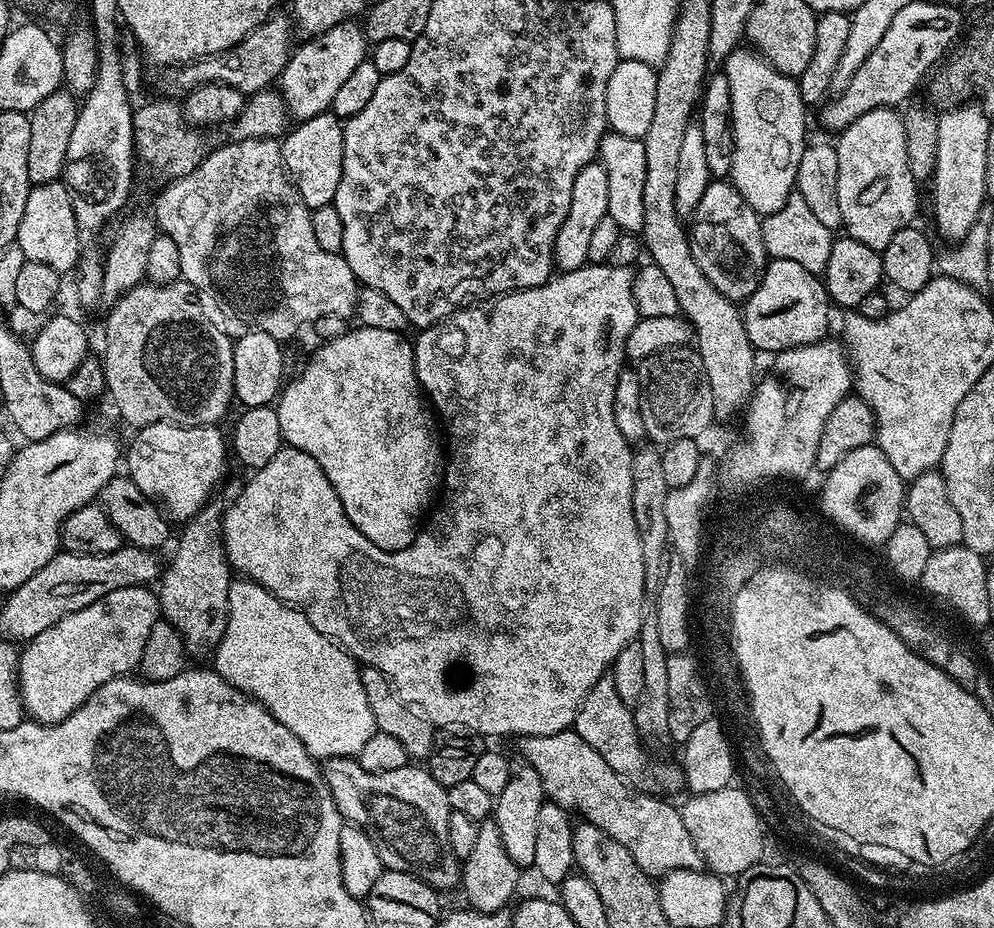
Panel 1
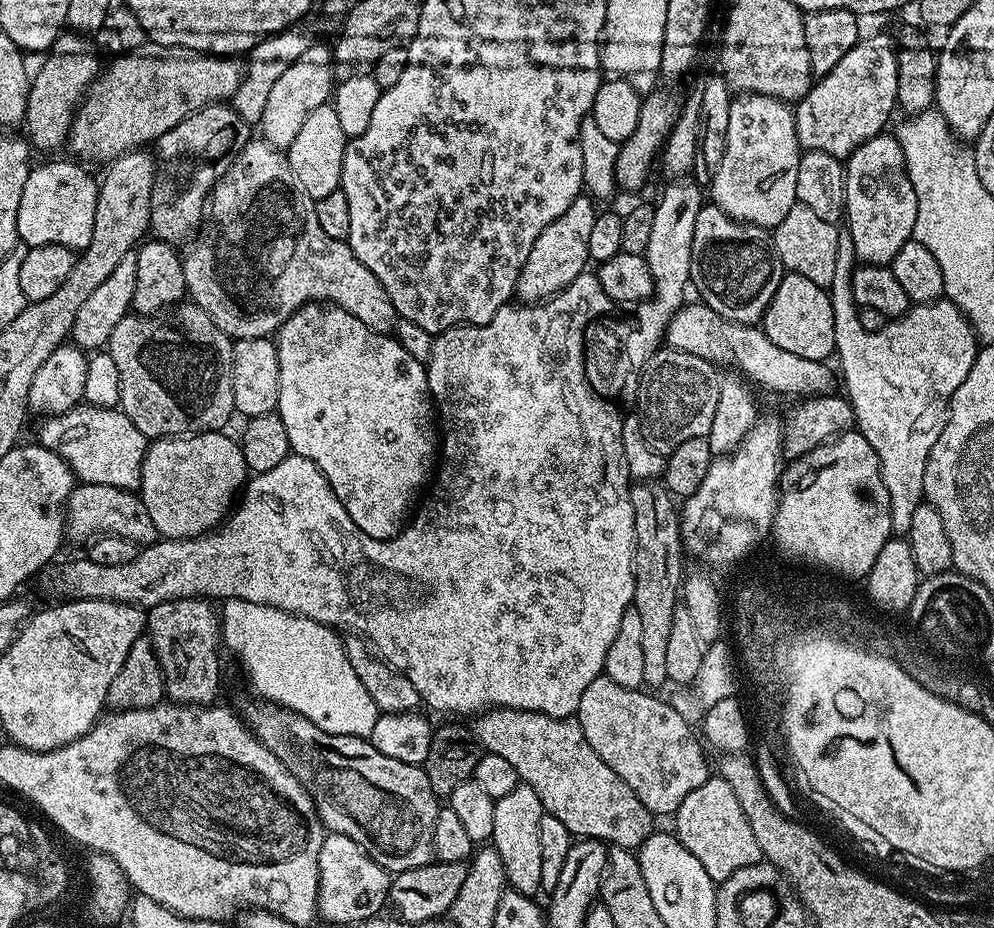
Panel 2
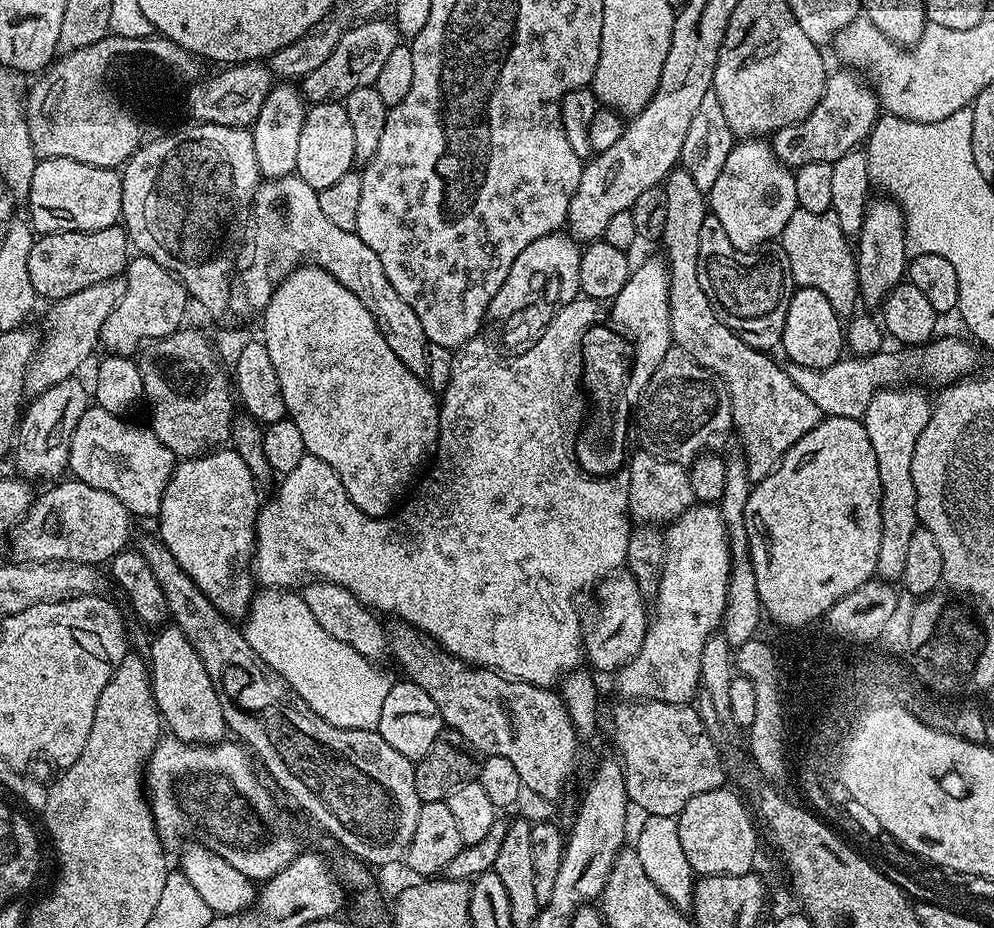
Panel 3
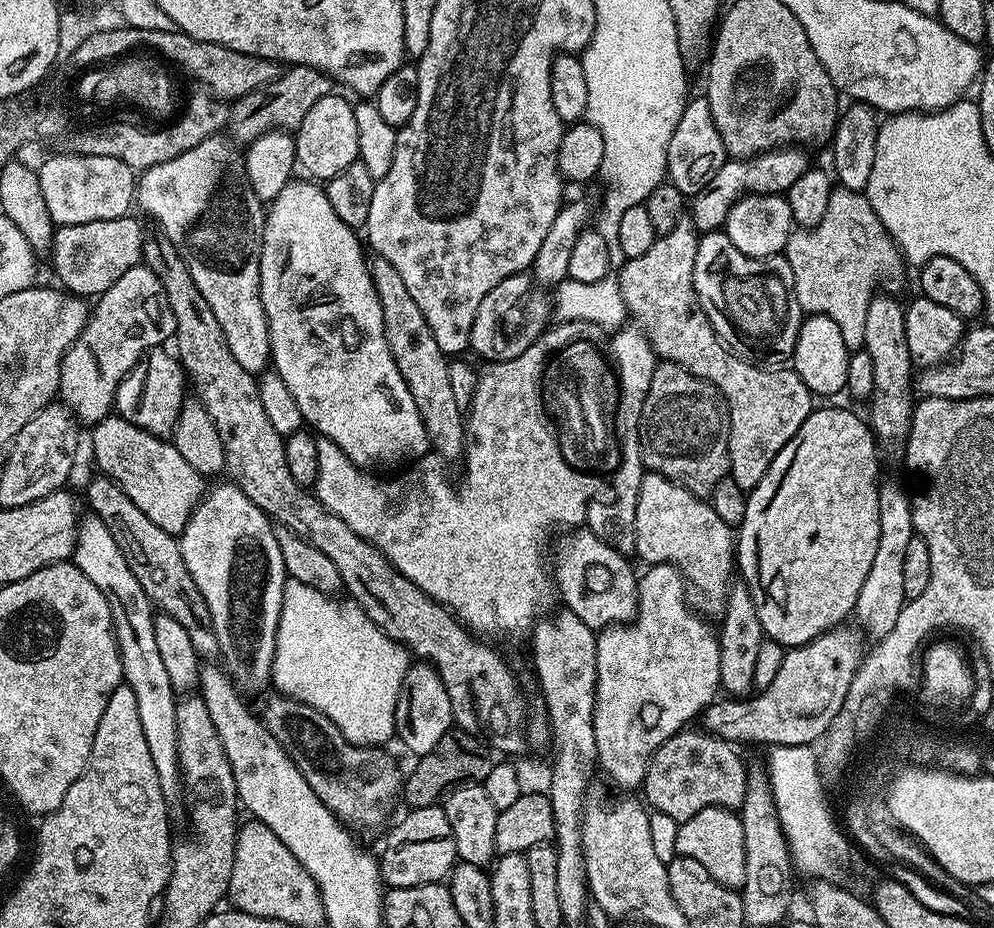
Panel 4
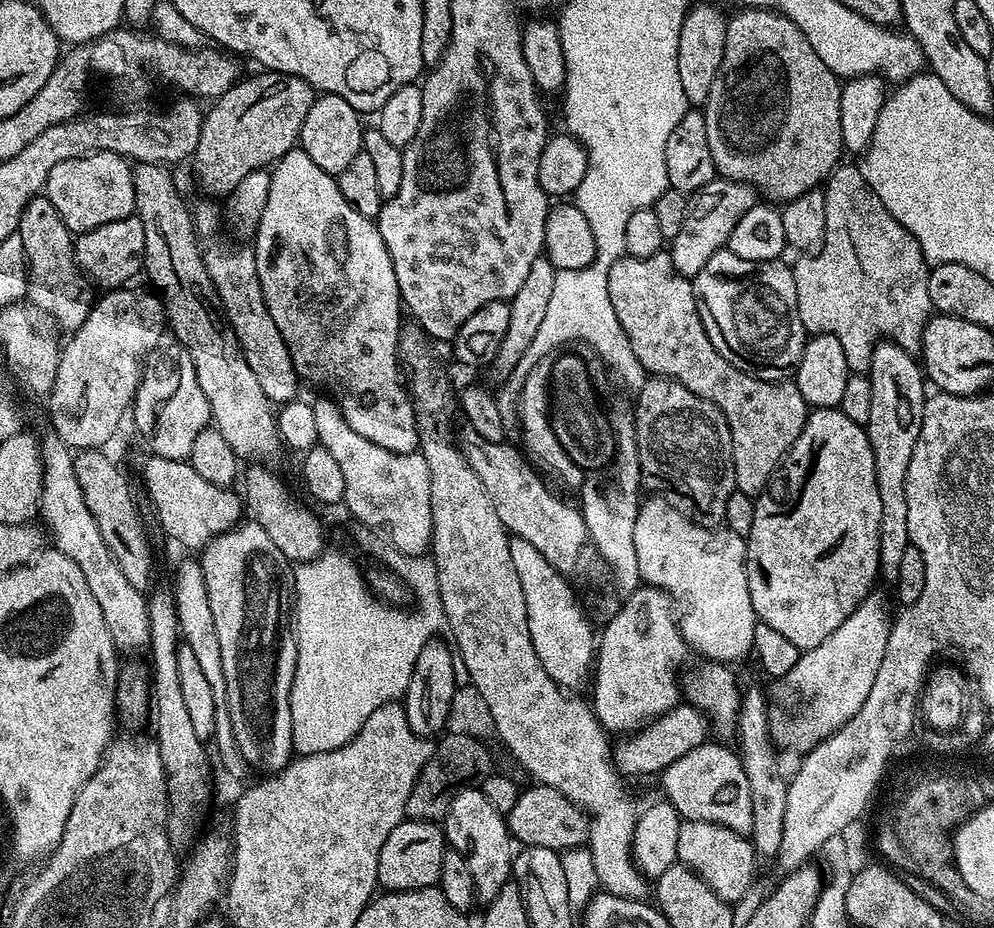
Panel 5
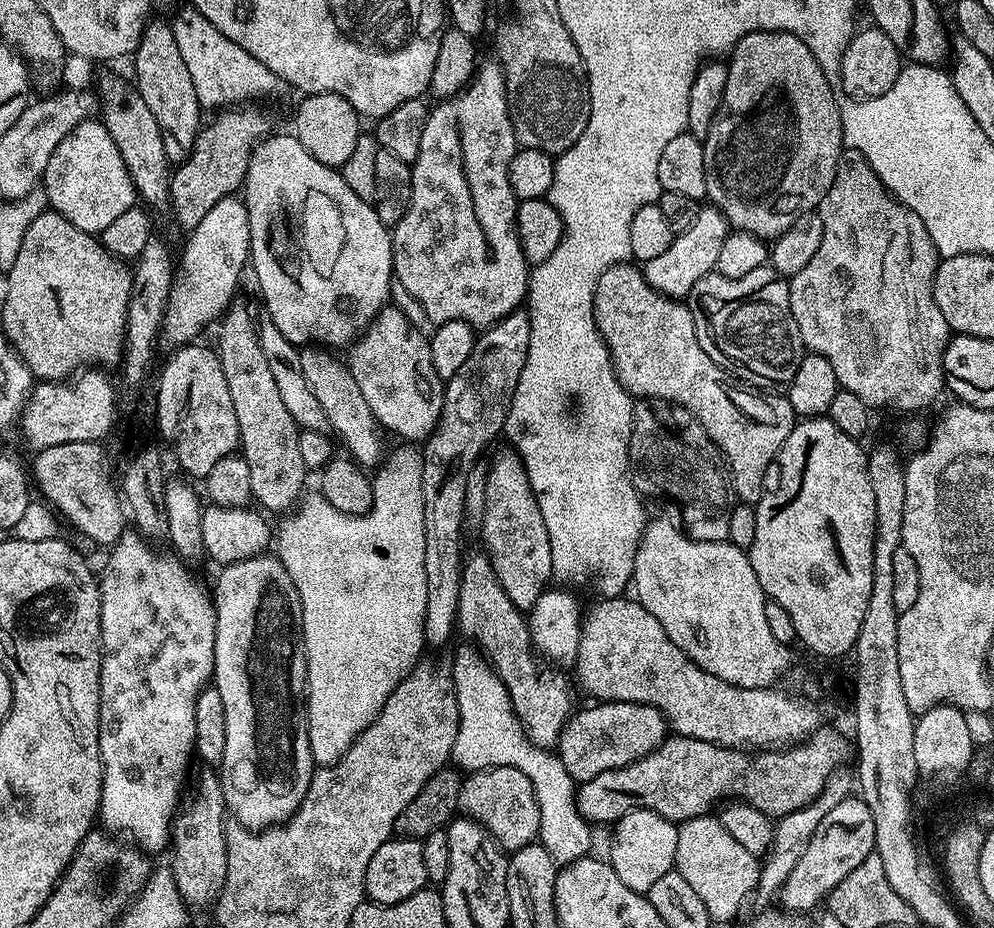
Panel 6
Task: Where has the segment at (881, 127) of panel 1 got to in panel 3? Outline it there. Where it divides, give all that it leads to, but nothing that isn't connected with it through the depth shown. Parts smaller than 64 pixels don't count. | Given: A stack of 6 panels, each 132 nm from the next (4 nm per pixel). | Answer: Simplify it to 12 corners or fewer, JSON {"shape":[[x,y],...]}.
{"shape":[[869,199],[854,244],[861,297],[883,302],[910,263],[904,215]]}

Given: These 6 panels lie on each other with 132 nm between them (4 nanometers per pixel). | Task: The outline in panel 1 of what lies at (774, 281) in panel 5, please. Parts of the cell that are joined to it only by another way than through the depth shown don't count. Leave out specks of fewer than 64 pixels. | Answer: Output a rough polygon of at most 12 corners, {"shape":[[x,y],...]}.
{"shape":[[731,182],[703,191],[690,250],[710,286],[747,300],[770,259]]}

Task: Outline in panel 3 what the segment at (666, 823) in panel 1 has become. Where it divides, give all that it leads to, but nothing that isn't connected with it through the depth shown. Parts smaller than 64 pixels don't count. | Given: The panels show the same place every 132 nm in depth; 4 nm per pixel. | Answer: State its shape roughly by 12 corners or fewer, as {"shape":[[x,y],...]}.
{"shape":[[417,628],[391,656],[477,753],[558,799],[582,737],[559,691],[452,657]]}

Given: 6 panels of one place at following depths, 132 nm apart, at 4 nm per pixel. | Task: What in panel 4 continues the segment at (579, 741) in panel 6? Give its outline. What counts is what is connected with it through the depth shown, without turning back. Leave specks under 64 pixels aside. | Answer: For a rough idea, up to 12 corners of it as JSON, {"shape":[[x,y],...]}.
{"shape":[[856,626],[787,649],[774,682],[713,700],[703,731],[815,745],[866,655]]}

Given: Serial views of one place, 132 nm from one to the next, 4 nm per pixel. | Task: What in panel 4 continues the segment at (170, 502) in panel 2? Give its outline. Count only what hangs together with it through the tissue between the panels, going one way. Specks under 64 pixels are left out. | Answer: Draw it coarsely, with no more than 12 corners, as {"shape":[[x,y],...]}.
{"shape":[[235,482],[178,539],[227,675],[272,684],[286,573],[273,521]]}

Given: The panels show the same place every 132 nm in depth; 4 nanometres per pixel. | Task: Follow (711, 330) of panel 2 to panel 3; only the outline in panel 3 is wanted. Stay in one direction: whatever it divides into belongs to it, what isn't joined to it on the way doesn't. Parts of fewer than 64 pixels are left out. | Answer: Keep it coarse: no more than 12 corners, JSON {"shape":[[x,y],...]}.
{"shape":[[956,336],[789,363],[821,415],[861,421],[885,386],[947,386],[977,371],[977,345]]}

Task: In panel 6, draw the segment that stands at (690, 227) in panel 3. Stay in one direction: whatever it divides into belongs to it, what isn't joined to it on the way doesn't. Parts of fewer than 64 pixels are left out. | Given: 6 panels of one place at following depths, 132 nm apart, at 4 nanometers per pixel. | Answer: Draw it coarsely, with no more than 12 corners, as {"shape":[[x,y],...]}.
{"shape":[[635,263],[598,278],[594,318],[633,398],[697,416],[737,497],[759,504],[798,423],[756,420],[702,350],[687,303]]}

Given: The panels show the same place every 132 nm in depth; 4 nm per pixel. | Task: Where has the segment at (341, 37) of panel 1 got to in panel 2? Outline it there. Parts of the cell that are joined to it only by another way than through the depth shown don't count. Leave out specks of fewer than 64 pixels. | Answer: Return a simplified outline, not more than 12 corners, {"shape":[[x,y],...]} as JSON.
{"shape":[[313,42],[274,82],[258,125],[287,150],[334,95],[333,49]]}

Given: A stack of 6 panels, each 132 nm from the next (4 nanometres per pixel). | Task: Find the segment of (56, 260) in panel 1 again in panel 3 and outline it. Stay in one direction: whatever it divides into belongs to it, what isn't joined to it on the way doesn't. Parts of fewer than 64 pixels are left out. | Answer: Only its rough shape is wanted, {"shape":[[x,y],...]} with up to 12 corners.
{"shape":[[40,160],[33,233],[117,227],[117,169]]}

